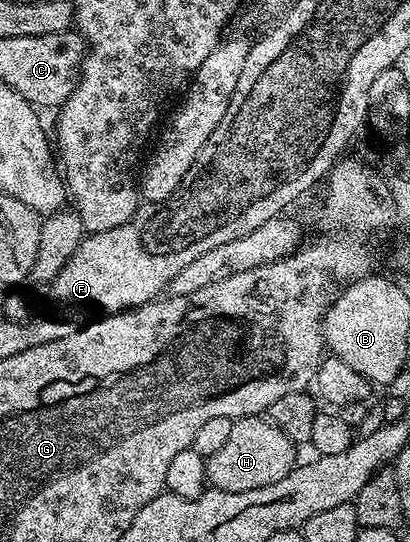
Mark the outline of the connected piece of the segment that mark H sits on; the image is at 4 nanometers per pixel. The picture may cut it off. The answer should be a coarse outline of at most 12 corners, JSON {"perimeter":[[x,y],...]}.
{"perimeter":[[265,416],[239,417],[205,458],[206,480],[239,493],[280,483],[295,442]]}

